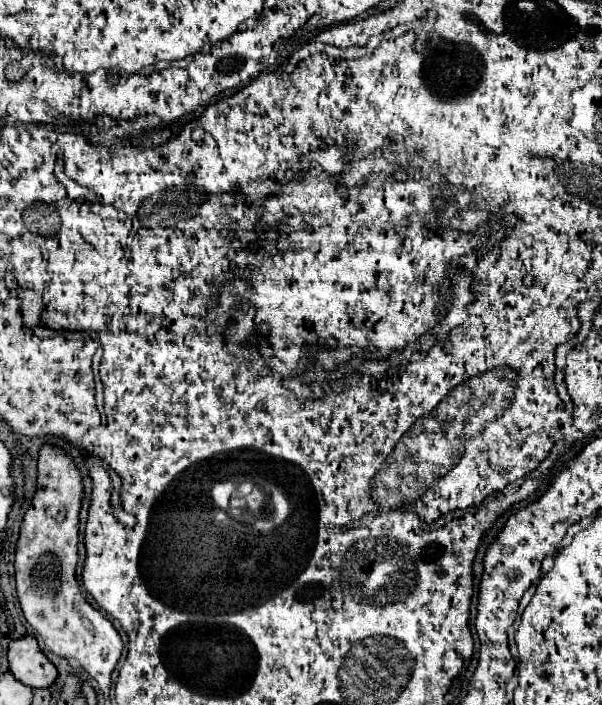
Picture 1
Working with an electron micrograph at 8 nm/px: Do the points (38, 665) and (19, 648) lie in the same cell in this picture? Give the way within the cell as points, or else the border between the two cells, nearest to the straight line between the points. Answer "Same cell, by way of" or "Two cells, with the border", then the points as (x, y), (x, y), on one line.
Same cell, by way of (26, 661)

